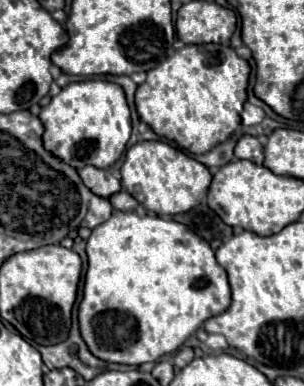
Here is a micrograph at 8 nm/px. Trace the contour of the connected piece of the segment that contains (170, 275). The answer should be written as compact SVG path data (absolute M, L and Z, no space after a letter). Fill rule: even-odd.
M113 212L113 216L99 224L91 236L87 238L87 256L89 256L89 268L87 268L87 274L85 274L85 288L83 288L83 300L79 304L79 328L81 328L81 336L83 340L87 342L89 350L101 358L101 360L107 360L107 362L119 362L119 364L145 364L145 362L155 362L157 358L161 358L163 354L169 354L169 352L175 352L207 318L211 316L217 316L221 312L225 312L231 304L231 290L229 290L229 282L227 282L227 272L225 268L215 260L215 252L211 250L209 242L203 240L201 236L197 236L189 226L185 224L179 224L175 220L165 220L165 218L159 218L155 214L147 214L147 216L139 216L135 212ZM115 316L121 316L121 318L133 318L137 326L101 326L101 324L107 324L105 320L107 318L115 318Z

